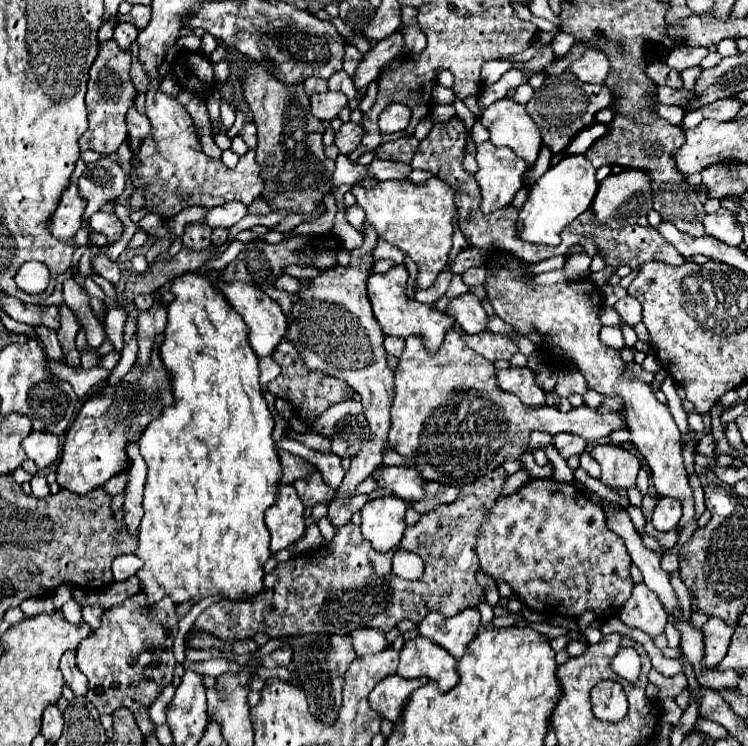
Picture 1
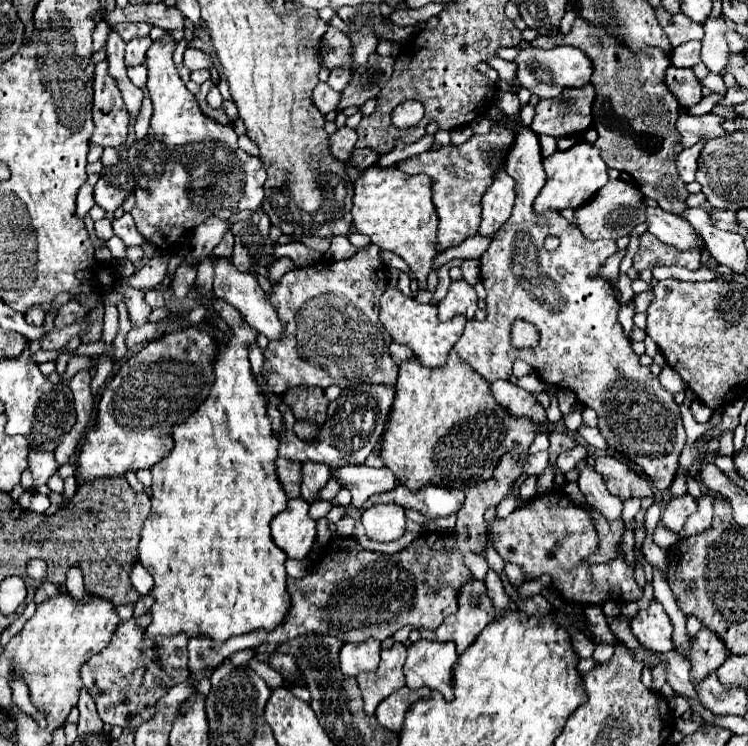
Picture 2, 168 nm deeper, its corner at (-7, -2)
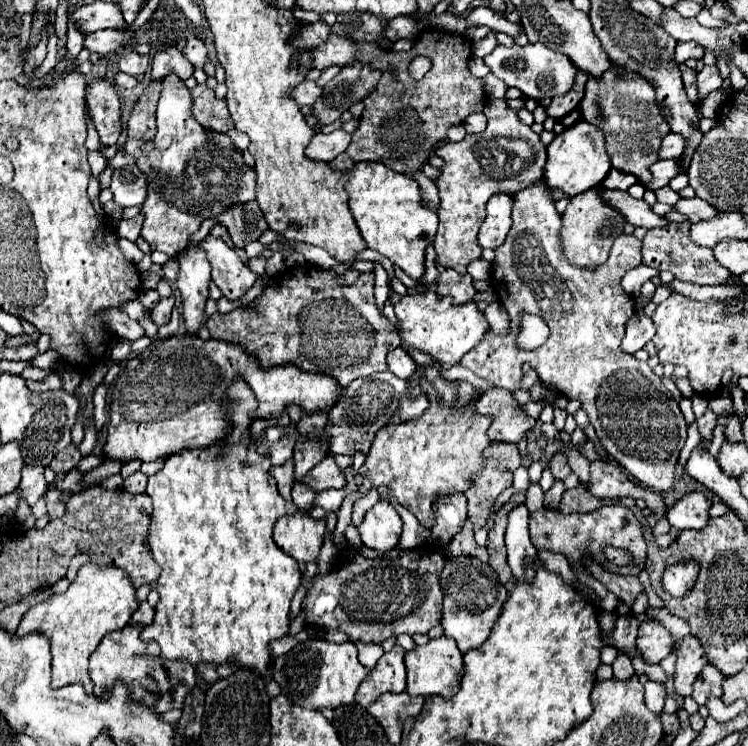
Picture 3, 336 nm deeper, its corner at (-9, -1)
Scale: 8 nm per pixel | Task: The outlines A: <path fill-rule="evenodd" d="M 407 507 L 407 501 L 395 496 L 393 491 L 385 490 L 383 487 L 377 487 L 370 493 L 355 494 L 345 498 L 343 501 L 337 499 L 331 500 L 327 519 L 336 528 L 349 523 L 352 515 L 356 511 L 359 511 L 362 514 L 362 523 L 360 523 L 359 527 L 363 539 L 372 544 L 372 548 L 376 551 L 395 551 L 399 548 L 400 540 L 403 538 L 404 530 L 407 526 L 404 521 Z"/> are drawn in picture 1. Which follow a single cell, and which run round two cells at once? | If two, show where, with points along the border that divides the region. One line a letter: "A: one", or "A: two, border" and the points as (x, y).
A: two, border (393, 495), (379, 496), (368, 500), (359, 511)

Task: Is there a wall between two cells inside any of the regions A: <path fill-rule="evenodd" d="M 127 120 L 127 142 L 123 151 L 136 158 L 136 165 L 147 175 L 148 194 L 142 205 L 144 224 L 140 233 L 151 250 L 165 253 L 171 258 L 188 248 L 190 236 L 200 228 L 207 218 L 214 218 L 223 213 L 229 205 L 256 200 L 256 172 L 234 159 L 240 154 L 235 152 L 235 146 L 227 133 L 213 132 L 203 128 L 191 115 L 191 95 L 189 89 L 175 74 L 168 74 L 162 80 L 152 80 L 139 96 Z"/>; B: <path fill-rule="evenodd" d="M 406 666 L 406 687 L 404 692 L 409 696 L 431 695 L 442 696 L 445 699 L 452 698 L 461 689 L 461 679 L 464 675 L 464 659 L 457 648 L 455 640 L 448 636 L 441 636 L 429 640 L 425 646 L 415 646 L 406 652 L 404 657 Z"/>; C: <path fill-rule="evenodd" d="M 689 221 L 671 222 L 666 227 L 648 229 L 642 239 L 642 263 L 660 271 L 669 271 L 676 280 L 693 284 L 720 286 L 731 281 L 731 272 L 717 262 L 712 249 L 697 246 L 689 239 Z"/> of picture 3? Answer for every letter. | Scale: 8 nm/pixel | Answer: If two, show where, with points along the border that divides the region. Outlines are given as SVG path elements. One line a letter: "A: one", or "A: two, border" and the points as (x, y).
A: two, border (162, 80), (155, 109), (155, 133), (152, 139), (129, 138)
B: one
C: one

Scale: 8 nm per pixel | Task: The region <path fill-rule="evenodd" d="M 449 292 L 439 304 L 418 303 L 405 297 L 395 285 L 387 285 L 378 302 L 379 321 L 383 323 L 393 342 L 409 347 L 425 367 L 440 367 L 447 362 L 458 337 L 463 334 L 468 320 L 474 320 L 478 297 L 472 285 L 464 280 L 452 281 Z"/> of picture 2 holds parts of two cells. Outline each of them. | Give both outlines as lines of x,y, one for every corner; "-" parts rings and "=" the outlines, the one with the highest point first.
464,280
452,281
449,292
436,305
438,317
445,322
455,315
464,315
468,320
474,320
478,309
478,297
472,285
=
387,285
380,294
378,302
379,321
383,323
387,333
391,334
393,342
409,347
415,357
419,358
425,367
440,367
447,362
450,351
453,350
458,337
463,334
468,319
464,315
455,315
443,322
438,317
434,304
418,303
415,298
405,297
395,285

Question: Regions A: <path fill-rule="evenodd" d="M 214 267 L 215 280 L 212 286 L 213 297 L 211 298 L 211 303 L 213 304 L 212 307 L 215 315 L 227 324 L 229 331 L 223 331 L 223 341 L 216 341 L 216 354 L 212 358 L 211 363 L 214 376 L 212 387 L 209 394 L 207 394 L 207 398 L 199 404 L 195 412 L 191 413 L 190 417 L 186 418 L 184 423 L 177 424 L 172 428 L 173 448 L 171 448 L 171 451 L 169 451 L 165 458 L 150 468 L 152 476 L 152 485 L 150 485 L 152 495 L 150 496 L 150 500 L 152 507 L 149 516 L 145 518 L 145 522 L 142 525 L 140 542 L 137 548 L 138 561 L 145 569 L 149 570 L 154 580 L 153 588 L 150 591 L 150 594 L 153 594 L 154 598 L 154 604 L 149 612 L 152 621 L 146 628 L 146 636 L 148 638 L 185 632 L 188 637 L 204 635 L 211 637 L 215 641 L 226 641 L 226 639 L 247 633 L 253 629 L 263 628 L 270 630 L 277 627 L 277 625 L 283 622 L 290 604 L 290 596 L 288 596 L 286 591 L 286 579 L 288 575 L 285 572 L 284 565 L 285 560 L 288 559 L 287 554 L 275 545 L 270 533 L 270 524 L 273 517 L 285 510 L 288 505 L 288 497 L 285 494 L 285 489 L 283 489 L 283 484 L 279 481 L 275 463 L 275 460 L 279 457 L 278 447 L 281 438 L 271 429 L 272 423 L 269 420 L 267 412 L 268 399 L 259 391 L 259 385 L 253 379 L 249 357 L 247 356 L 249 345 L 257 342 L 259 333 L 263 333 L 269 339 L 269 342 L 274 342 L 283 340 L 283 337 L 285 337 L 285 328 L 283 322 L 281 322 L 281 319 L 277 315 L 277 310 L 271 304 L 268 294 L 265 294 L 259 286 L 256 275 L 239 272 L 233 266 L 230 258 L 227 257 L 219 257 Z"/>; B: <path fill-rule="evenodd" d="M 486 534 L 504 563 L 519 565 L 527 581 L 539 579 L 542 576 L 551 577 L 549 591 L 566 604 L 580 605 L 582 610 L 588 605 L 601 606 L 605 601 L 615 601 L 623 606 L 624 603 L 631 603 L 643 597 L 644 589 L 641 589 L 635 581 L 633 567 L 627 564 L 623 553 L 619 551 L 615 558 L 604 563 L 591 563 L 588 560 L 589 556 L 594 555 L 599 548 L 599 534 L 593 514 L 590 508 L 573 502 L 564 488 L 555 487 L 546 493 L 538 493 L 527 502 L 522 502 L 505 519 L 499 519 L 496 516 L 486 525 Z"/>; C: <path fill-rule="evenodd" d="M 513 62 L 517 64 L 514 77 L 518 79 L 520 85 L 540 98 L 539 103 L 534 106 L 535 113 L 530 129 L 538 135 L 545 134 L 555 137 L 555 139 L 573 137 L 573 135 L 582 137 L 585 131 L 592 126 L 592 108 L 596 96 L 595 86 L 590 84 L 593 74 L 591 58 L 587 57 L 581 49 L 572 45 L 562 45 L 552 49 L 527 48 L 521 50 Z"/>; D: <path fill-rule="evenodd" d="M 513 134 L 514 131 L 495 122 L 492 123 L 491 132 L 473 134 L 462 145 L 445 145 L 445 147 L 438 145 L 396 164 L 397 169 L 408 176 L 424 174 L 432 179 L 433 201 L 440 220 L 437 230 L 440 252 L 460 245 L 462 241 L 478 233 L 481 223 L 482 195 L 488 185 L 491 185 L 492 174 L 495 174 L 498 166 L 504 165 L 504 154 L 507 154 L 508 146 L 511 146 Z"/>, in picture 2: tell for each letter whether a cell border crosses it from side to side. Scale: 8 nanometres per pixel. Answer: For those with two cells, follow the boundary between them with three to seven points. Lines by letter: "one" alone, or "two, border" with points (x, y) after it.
A: two, border (213, 296), (228, 302), (258, 333)
B: one
C: two, border (589, 84), (564, 87), (555, 96), (540, 98)
D: one

